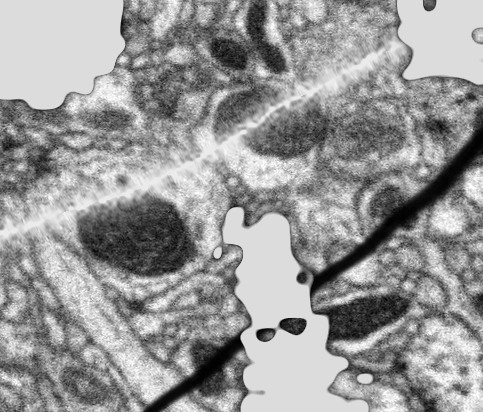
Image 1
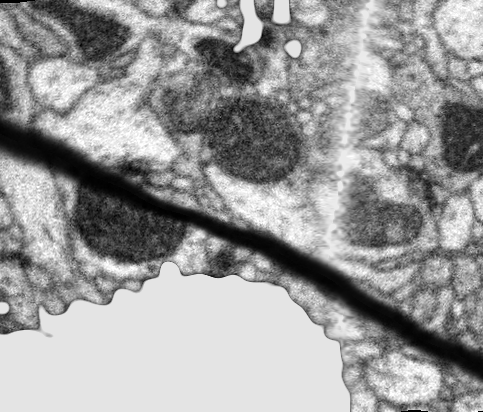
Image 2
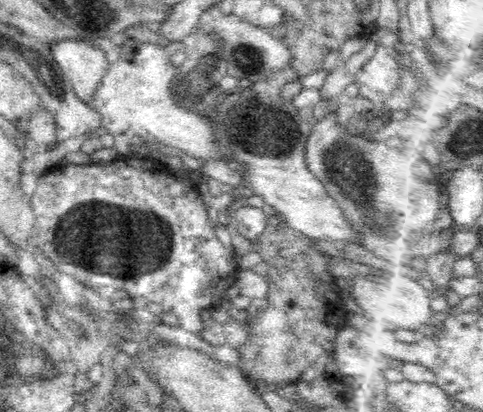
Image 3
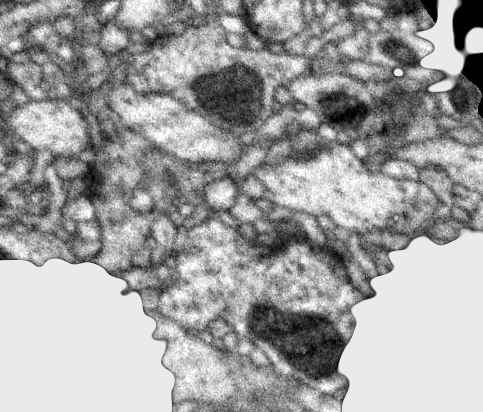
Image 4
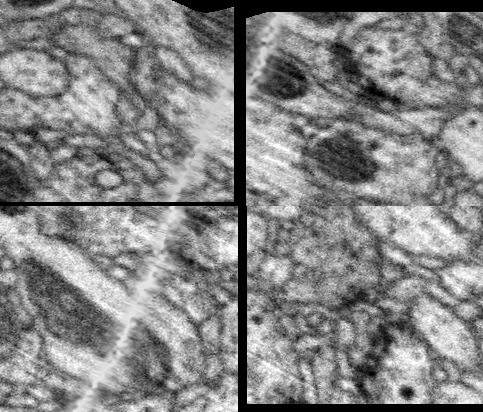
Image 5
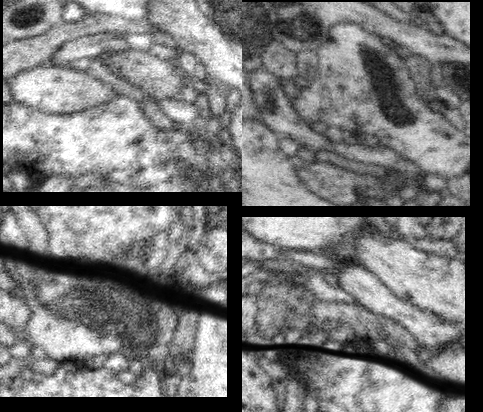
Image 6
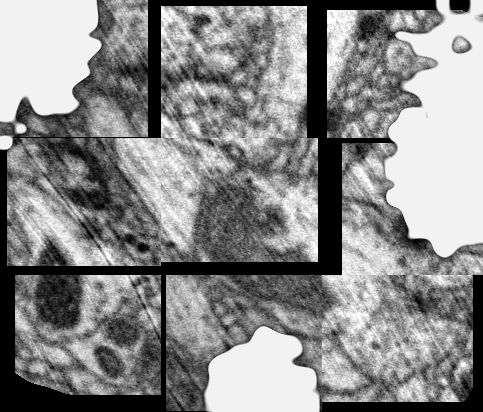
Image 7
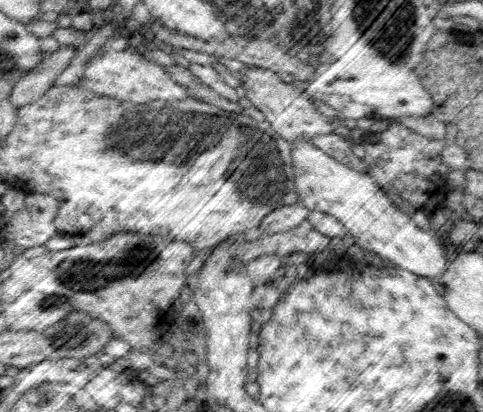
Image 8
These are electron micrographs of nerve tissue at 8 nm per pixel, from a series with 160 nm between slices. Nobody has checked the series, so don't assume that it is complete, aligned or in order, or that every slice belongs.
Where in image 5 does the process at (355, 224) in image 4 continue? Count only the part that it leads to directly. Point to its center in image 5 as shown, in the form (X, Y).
(251, 142)

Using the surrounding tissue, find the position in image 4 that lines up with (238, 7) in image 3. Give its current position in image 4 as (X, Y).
(411, 97)

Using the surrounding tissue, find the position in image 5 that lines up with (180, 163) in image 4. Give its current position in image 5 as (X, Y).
(319, 217)

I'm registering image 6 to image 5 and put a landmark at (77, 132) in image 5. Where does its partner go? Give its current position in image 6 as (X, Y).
(71, 149)

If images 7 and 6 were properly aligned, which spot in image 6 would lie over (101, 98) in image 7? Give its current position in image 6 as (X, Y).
(376, 279)

